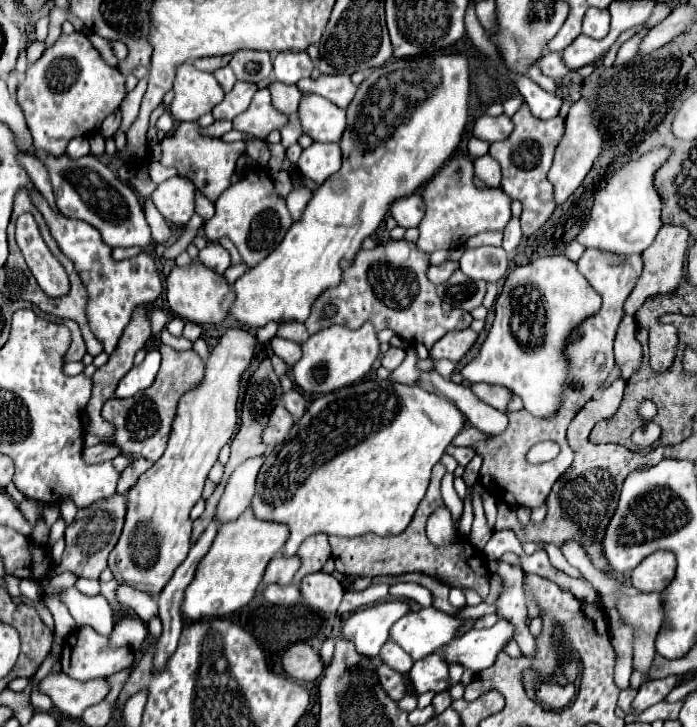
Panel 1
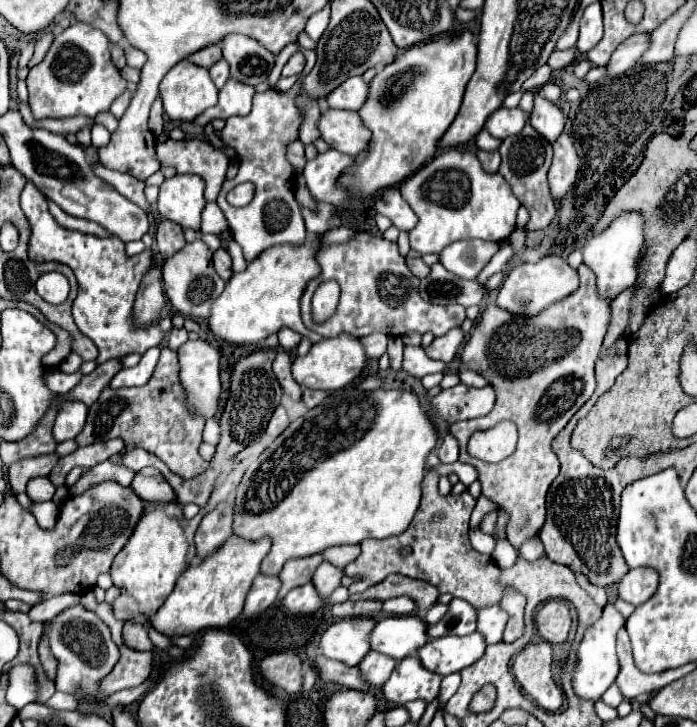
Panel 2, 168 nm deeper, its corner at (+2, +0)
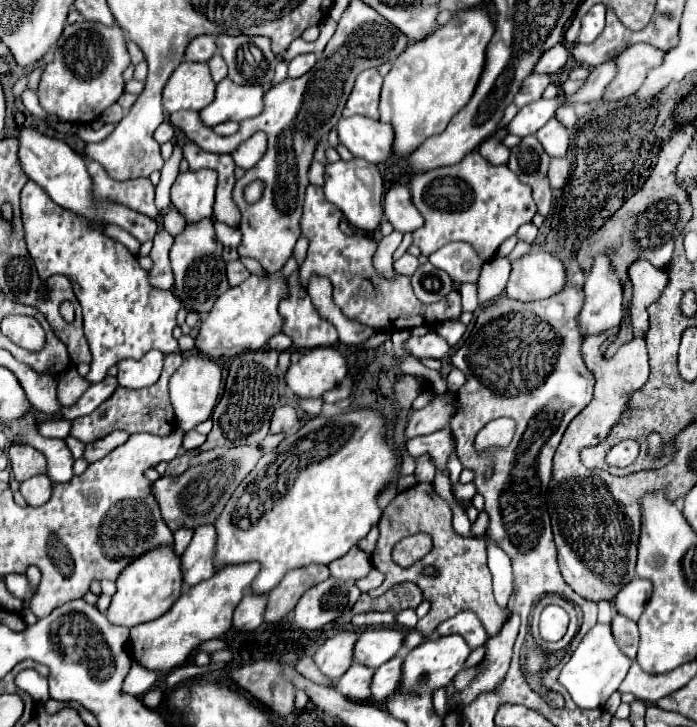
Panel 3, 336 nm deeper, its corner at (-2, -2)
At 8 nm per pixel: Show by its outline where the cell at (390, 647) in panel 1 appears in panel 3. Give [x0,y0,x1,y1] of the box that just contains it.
[335,664,373,700]

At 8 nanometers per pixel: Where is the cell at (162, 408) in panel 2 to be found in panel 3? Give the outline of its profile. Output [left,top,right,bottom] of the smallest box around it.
[71,352,183,444]

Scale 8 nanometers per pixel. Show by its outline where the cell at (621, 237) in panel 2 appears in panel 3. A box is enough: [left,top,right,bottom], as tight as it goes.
[579,254,623,336]

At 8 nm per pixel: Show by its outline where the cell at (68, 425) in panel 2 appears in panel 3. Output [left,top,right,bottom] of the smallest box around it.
[39,418,73,440]

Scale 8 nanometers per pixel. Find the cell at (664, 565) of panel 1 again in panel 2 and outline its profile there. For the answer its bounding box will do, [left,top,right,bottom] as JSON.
[619,568,659,606]

